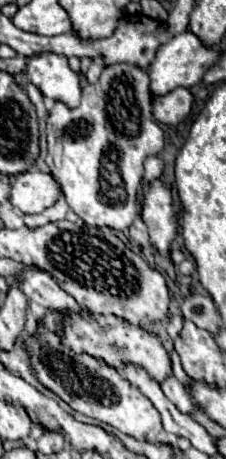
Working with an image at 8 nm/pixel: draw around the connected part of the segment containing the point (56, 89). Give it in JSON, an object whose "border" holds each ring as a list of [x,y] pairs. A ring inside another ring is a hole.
{"border":[[[36,53],[28,59],[28,79],[42,91],[44,97],[64,101],[70,107],[80,103],[80,79],[70,69],[68,59],[58,53]]]}

